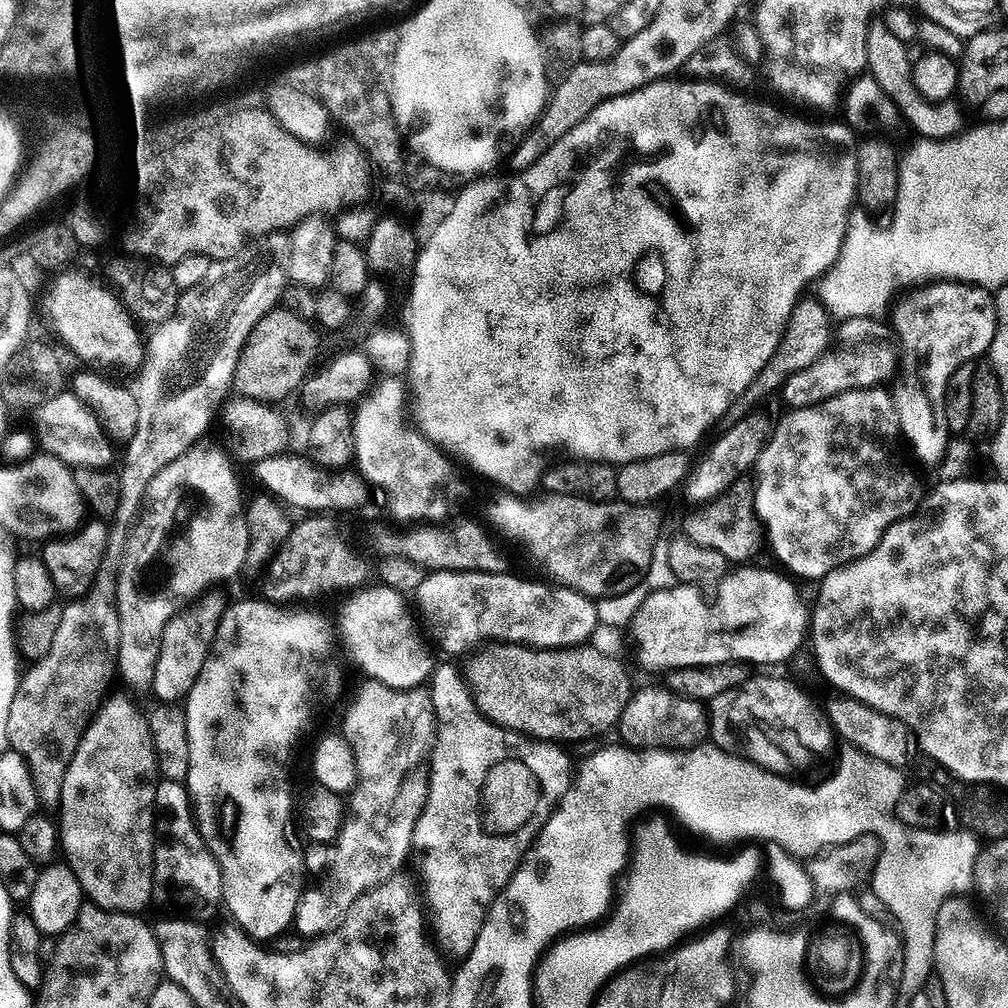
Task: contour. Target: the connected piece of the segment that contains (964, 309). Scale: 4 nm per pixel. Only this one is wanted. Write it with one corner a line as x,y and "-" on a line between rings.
938,280
909,291
904,298
891,309
890,324
903,359
905,356
912,363
922,383
943,389
958,366
968,360
979,361
983,357
980,355
991,349
996,329
996,302
989,289

